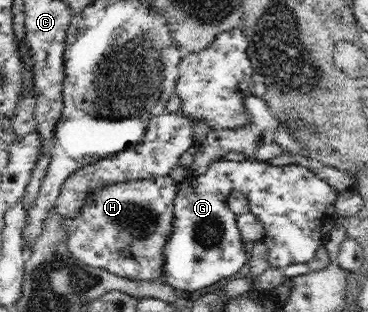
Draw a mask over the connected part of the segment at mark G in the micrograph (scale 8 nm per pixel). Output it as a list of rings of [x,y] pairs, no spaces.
[[[254,158],[243,161],[216,160],[204,174],[187,174],[178,184],[174,196],[174,218],[172,233],[164,248],[164,279],[174,289],[192,292],[211,286],[223,278],[236,275],[247,262],[245,243],[237,226],[237,216],[228,206],[228,196],[241,192],[249,200],[249,211],[264,225],[264,245],[268,249],[270,268],[285,269],[296,262],[314,259],[315,253],[327,242],[328,235],[335,228],[339,215],[334,209],[338,191],[316,176],[310,169],[298,163],[273,166]]]

